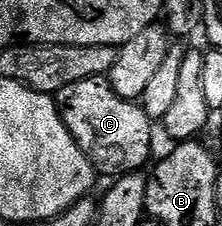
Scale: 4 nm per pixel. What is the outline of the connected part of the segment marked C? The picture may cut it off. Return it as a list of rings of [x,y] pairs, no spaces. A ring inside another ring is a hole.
[[[104,77],[74,81],[57,91],[54,98],[70,137],[101,176],[119,177],[141,170],[152,151],[154,121],[139,102],[118,97]]]

